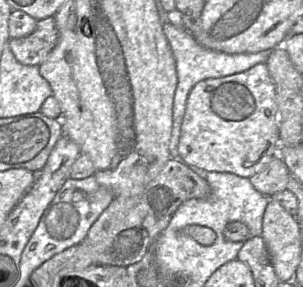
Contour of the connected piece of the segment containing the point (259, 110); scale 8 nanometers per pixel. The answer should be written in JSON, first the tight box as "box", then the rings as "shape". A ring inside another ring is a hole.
{"box":[177,64,279,179],"shape":[[[265,64],[239,74],[200,81],[187,98],[177,149],[179,159],[208,173],[229,173],[250,179],[279,152],[278,117],[275,87]]]}

